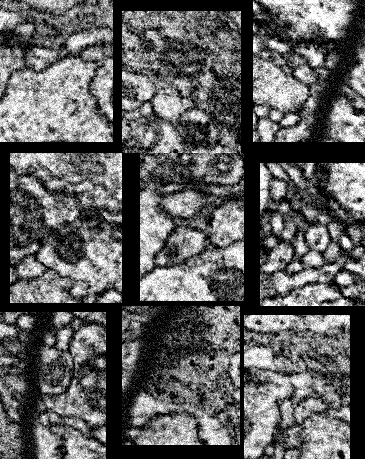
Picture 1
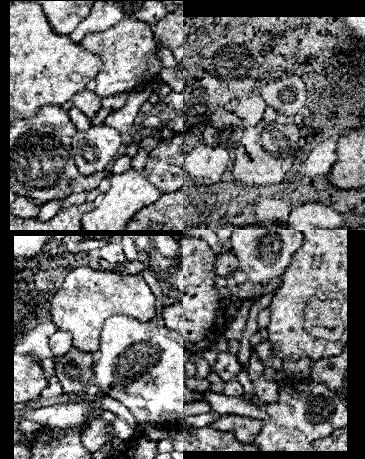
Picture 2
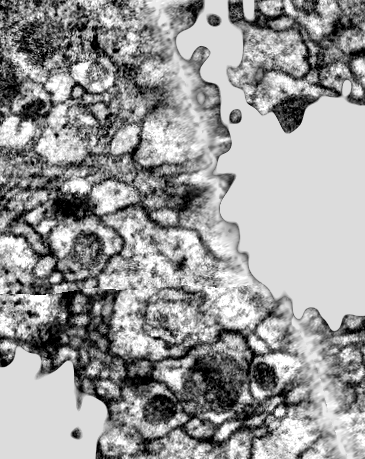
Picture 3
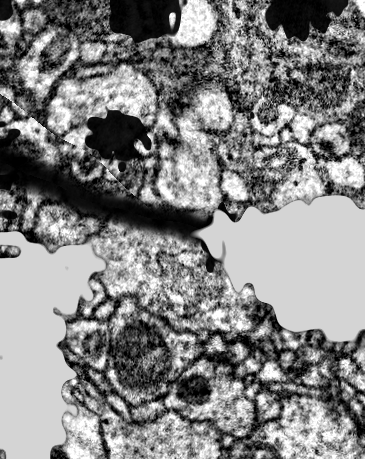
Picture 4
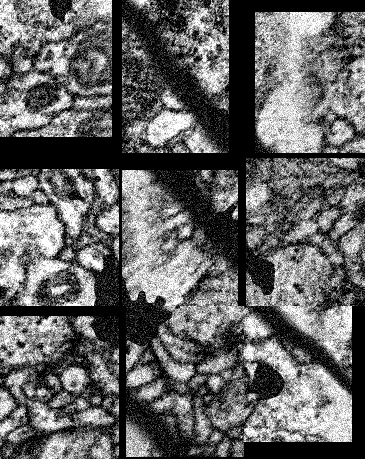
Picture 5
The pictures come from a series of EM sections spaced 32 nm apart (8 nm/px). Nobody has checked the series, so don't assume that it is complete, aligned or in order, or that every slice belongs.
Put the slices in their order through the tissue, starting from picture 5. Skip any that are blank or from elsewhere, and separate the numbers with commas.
5, 4, 3, 2, 1

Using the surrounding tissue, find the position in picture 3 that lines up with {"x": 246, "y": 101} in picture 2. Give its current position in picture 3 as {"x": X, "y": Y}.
{"x": 54, "y": 75}

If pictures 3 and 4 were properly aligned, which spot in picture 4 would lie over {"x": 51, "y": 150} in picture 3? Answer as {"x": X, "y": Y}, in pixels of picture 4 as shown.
{"x": 309, "y": 193}

